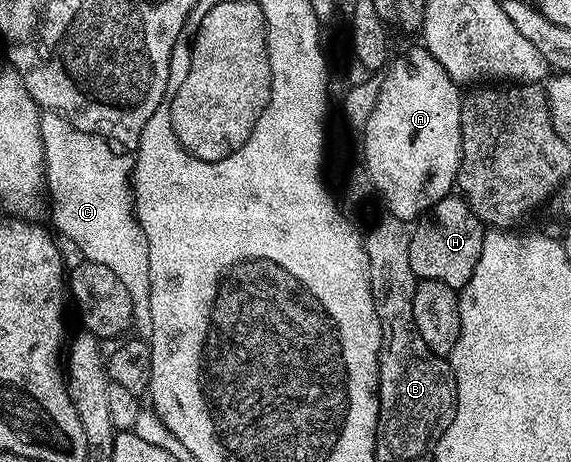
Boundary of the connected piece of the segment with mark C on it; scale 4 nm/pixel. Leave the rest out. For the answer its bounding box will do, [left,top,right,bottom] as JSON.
[39,112,151,335]

